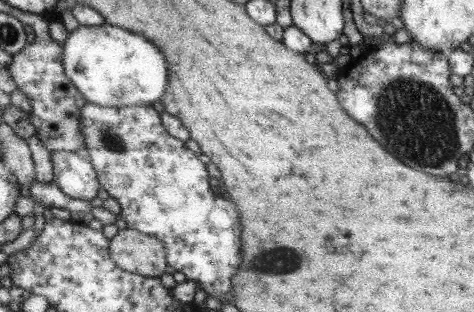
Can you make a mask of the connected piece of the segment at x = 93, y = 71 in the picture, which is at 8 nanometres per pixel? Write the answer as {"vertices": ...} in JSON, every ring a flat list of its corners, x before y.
{"vertices":[[104,23,99,27,80,27,65,42,67,74,88,101,105,107,122,108,161,101,167,87,167,63,159,49,143,35]]}

